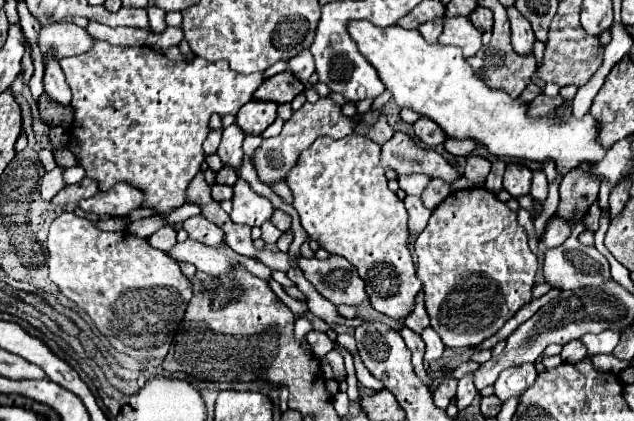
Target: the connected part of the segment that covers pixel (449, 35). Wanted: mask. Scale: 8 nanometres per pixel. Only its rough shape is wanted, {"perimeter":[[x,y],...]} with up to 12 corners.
{"perimeter":[[446,17],[438,41],[460,47],[468,59],[482,47],[482,33],[468,17]]}

